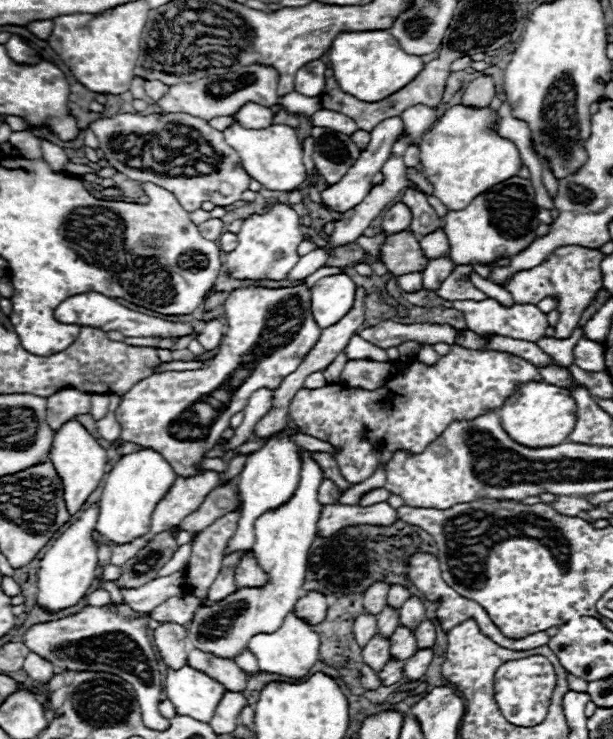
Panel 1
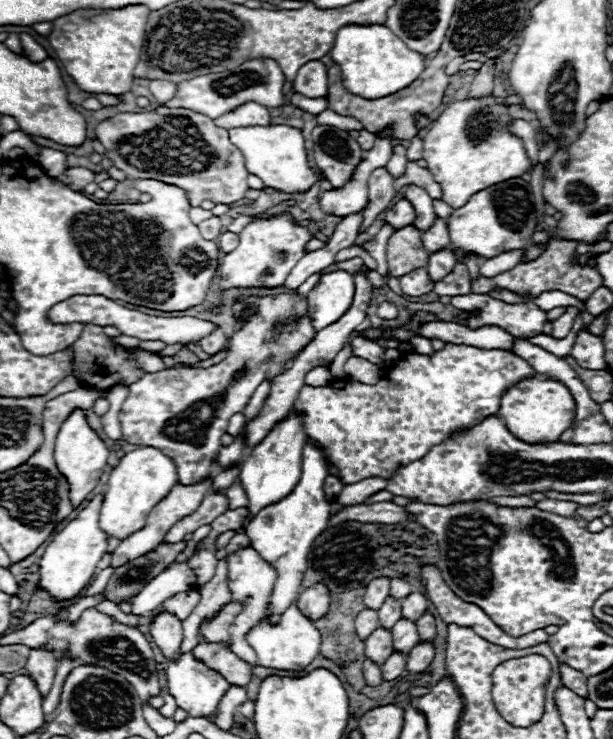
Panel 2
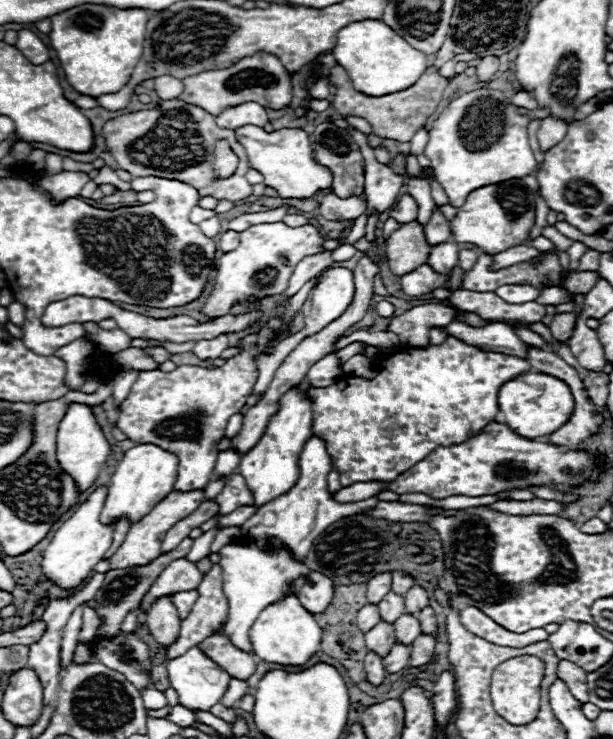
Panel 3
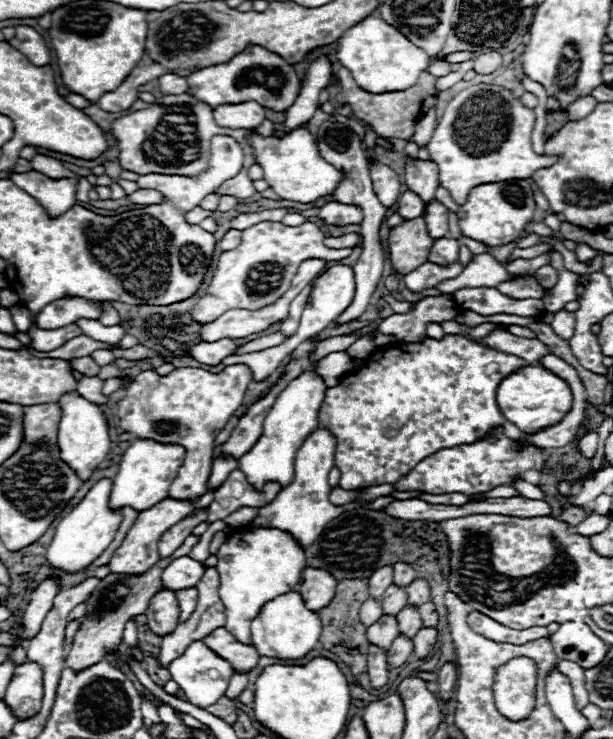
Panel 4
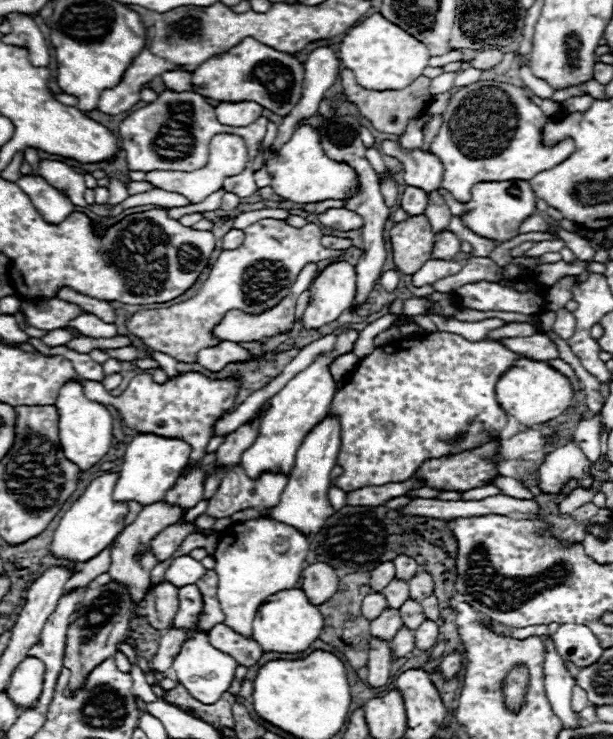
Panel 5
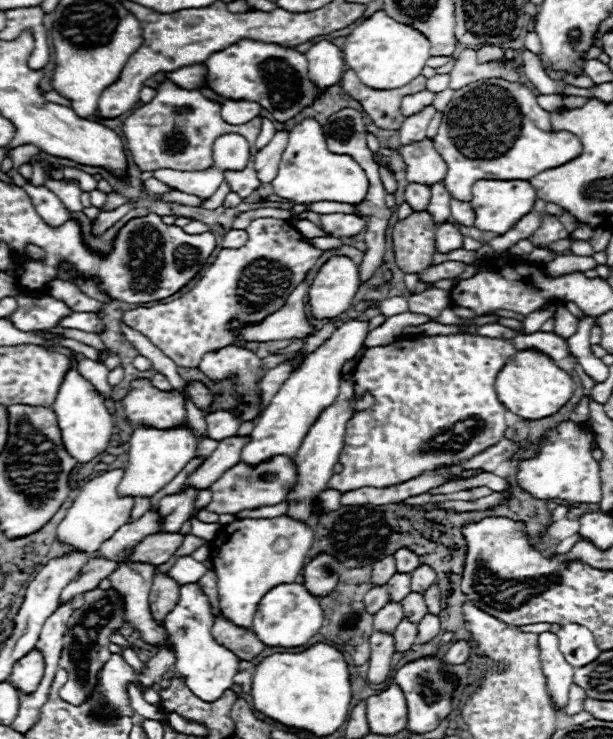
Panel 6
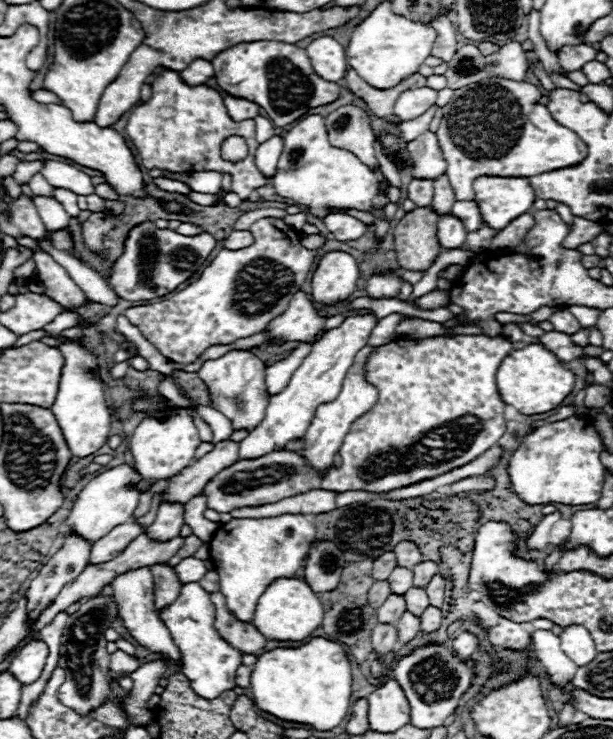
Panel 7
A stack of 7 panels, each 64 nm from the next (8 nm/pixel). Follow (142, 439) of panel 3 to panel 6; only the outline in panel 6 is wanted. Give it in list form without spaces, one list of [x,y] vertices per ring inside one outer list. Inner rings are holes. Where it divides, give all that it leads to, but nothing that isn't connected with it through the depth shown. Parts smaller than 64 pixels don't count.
[[[134,380],[132,388],[124,396],[122,404],[124,404],[126,416],[130,418],[130,422],[134,426],[146,424],[146,426],[156,426],[156,428],[172,428],[172,426],[178,426],[178,424],[186,422],[186,410],[184,410],[182,394],[178,394],[176,390],[160,392],[148,380]],[[192,382],[186,392],[190,394],[190,398],[196,402],[196,406],[202,410],[202,412],[208,412],[210,410],[210,404],[212,404],[212,396],[210,392],[200,384],[200,382]],[[188,490],[184,494],[172,494],[160,500],[160,518],[162,518],[162,526],[158,532],[180,532],[182,524],[188,520],[190,512],[192,512],[192,502],[196,498],[198,490]]]

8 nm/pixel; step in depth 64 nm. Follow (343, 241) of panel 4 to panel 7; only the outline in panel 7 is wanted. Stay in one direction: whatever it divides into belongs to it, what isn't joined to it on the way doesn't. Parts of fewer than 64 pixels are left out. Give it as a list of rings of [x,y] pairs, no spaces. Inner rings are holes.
[[[300,232],[300,244],[304,246],[304,248],[310,248],[310,250],[316,250],[316,248],[320,248],[322,246],[322,236],[318,236],[318,234],[302,234]]]

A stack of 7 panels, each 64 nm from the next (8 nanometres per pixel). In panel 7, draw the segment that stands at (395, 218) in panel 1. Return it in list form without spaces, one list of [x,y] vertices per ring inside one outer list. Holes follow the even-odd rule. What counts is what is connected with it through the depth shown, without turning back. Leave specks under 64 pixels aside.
[[[414,178],[408,184],[408,198],[412,198],[416,206],[428,206],[428,204],[432,204],[434,182],[432,180],[418,180],[418,178]]]

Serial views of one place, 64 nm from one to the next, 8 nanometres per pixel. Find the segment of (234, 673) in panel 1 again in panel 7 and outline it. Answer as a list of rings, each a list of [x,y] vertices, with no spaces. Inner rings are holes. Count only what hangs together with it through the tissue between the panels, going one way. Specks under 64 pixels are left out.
[[[220,592],[210,594],[210,598],[216,606],[216,630],[228,644],[238,648],[242,654],[252,654],[264,648],[266,638],[256,630],[252,622],[240,622],[236,616],[232,616],[222,602]]]

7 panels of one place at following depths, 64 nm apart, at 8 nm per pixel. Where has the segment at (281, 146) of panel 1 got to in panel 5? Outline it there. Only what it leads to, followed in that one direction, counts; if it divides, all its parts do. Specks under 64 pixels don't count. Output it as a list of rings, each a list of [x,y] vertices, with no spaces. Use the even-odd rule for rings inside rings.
[[[298,126],[292,138],[282,146],[278,156],[266,156],[268,170],[272,172],[272,188],[278,196],[292,200],[296,204],[320,202],[320,200],[346,200],[356,194],[360,180],[352,166],[346,162],[330,160],[320,142],[320,134],[314,126]]]

